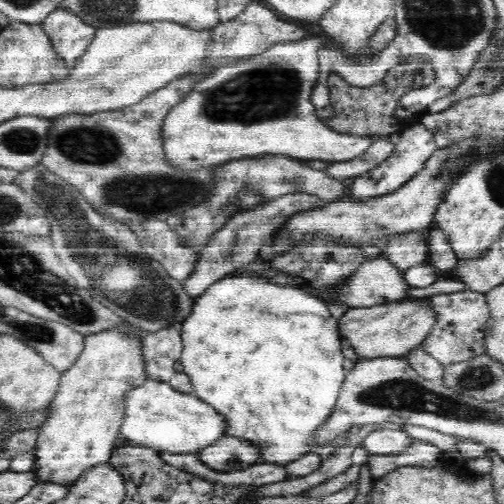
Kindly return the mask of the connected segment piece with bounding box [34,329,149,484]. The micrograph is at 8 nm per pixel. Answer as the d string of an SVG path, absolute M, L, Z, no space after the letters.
M116 329L103 330L102 333L87 334L84 337L84 348L76 362L63 372L59 390L48 404L48 414L45 415L44 424L40 426L40 434L37 435L34 465L38 472L38 482L75 484L88 469L108 464L116 450L115 444L121 438L120 428L125 412L124 394L149 380L144 371L141 341L138 336L125 336Z

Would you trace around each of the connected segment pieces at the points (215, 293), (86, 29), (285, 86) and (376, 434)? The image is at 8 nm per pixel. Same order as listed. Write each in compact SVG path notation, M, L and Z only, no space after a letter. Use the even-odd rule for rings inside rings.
M253 274L227 275L197 296L192 314L180 325L183 344L180 362L184 366L184 373L191 381L193 394L216 409L220 416L224 416L224 422L228 425L226 434L252 444L253 448L257 450L257 456L260 456L260 462L286 466L288 462L309 454L312 449L315 449L315 430L323 425L323 422L333 413L347 376L346 370L344 370L346 358L342 355L341 336L337 326L339 319L330 314L328 304L319 300L318 297L304 292L305 290L298 290L292 286L272 286L272 284L272 282L266 282L265 278L254 277Z
M54 9L41 24L52 42L53 50L68 68L76 66L77 60L88 49L96 32L93 26L68 12L68 9Z
M304 38L304 42L285 42L255 57L217 67L214 73L195 84L194 90L166 116L163 122L163 150L167 162L180 170L200 170L212 164L227 163L244 157L264 153L292 154L292 158L309 161L322 160L334 163L358 158L364 154L376 136L340 134L326 127L316 116L317 108L310 100L319 78L320 42L318 38ZM270 120L286 120L286 124L270 124Z
M386 425L371 430L364 438L362 446L372 455L393 455L401 453L412 441L413 439L406 433Z

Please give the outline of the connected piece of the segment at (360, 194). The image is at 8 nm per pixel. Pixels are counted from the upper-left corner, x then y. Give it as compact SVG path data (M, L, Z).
M412 124L400 133L400 140L395 144L392 154L376 168L357 176L349 188L349 195L358 201L368 201L371 198L387 195L398 190L405 182L414 178L420 170L424 170L425 162L436 152L437 146L433 134L422 124Z

